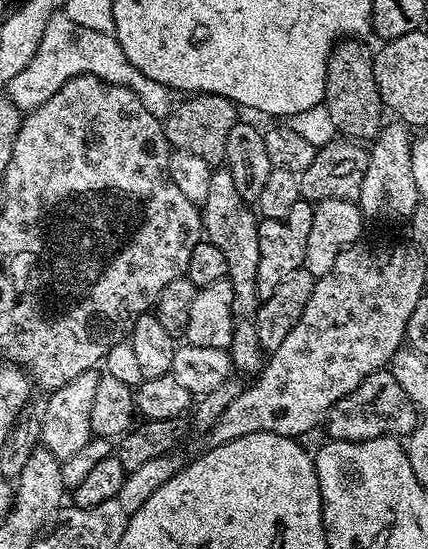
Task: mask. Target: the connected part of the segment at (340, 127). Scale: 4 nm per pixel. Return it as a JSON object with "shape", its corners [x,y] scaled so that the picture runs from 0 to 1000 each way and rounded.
{"shape":[[[848,73],[785,75],[764,111],[764,144],[759,146],[759,191],[769,197],[769,211],[778,211],[785,239],[804,251],[832,255],[876,253],[888,231],[900,222],[900,213],[895,213],[900,195],[886,173],[881,146],[871,131],[871,117],[876,115],[871,91],[869,86],[857,86],[853,78],[855,75]]]}

